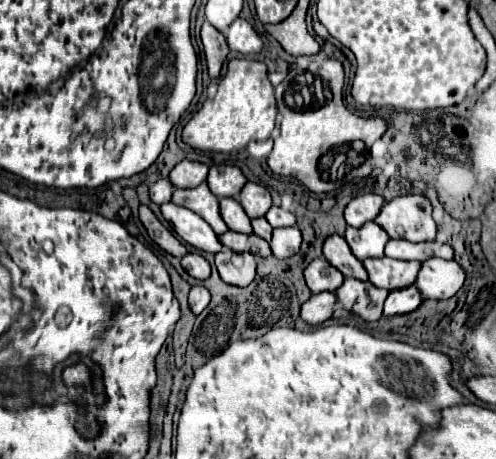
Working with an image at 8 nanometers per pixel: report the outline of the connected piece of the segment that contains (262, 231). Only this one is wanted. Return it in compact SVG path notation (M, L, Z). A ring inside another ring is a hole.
M254 218L254 220L252 220L252 228L254 228L254 234L256 234L256 236L264 238L266 242L272 240L272 226L268 224L266 218Z

